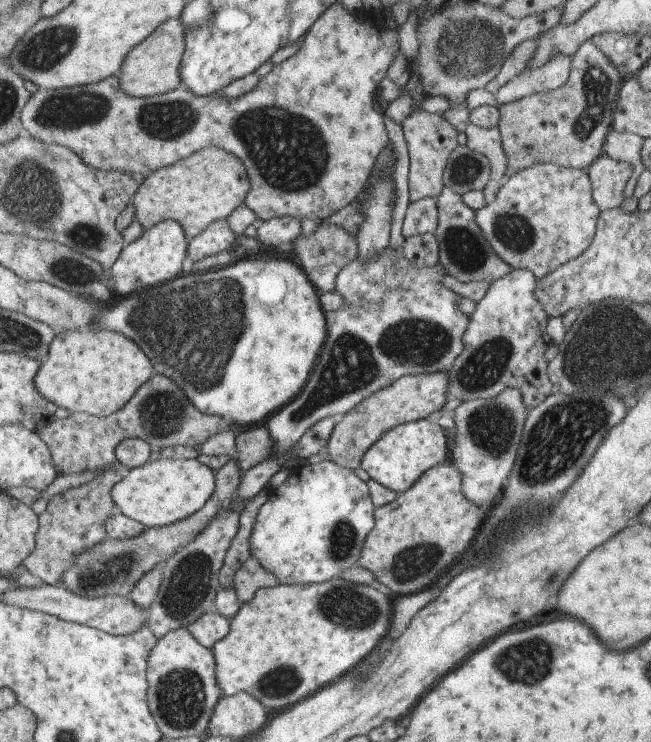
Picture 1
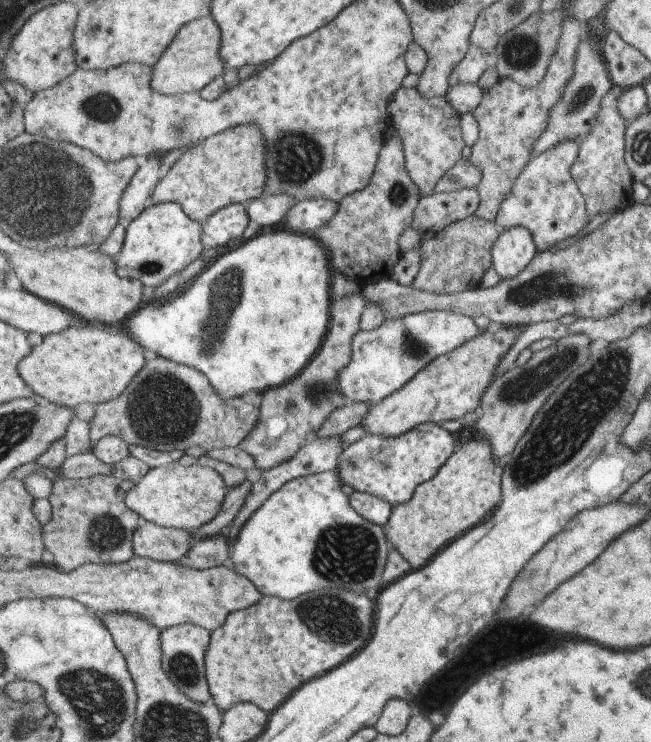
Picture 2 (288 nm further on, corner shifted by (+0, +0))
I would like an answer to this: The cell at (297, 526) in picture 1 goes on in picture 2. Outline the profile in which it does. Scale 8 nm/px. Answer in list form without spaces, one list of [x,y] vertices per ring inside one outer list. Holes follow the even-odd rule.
[[[339,472],[287,482],[251,514],[233,546],[231,566],[249,578],[263,596],[289,602],[317,590],[349,588],[353,592],[367,592],[381,588],[391,544],[383,526],[357,512],[343,484]]]

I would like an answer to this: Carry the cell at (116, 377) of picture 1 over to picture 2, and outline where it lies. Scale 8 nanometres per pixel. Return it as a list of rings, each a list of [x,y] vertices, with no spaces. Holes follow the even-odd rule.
[[[81,320],[71,330],[45,336],[43,344],[35,346],[35,352],[21,362],[19,372],[43,402],[67,408],[77,404],[99,406],[117,402],[127,392],[135,376],[147,368],[143,348],[145,346],[137,340],[123,334],[119,326]]]

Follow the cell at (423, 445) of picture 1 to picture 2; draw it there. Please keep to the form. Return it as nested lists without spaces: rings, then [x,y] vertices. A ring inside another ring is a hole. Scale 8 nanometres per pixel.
[[[433,422],[421,424],[399,438],[381,438],[365,434],[365,438],[351,444],[343,452],[339,474],[343,482],[353,486],[355,490],[379,496],[391,502],[393,506],[399,506],[411,502],[419,486],[433,480],[455,452],[457,448],[453,434]]]

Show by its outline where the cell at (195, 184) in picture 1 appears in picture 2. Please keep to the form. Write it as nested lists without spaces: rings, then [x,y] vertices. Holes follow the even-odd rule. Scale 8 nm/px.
[[[235,126],[227,132],[211,136],[209,140],[191,146],[171,170],[163,176],[155,194],[151,196],[153,206],[179,204],[185,212],[207,224],[217,212],[231,206],[247,206],[259,200],[267,188],[267,158],[265,158],[265,136],[261,128]]]

